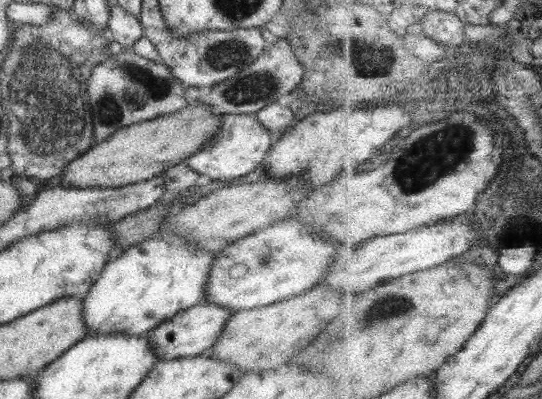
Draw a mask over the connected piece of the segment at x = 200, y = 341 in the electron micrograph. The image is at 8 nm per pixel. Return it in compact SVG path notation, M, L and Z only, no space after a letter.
M210 301L195 304L186 310L178 311L173 317L158 323L145 336L148 344L161 361L177 358L189 358L191 356L205 354L211 344L218 338L223 324L234 311L226 307L213 305Z

